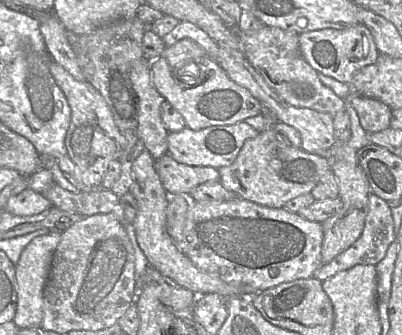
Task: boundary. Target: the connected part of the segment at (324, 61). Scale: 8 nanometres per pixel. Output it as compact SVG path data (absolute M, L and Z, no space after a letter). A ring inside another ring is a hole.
M363 24L336 29L321 29L299 35L299 47L306 62L318 73L349 84L357 71L374 64L380 53L369 29Z

